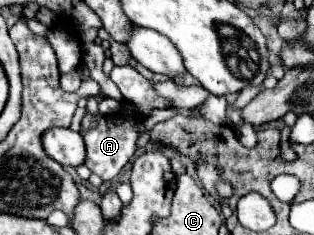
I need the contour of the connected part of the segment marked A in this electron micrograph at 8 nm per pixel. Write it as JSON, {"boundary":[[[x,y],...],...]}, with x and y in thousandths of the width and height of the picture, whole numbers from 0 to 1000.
{"boundary":[[[318,511],[318,528],[268,579],[274,604],[274,706],[312,740],[331,774],[369,757],[395,698],[433,647],[439,553],[414,528],[350,528]]]}

